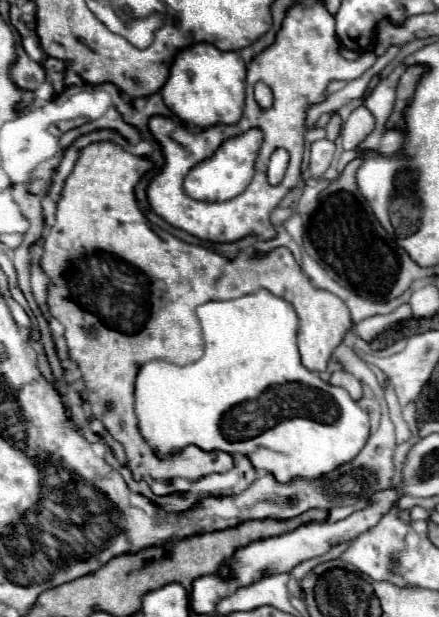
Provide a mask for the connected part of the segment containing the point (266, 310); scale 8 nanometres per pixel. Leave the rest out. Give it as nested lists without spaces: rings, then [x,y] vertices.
[[[266,290],[254,292],[254,294],[246,294],[242,298],[234,298],[234,300],[222,300],[222,302],[204,302],[198,306],[198,318],[200,318],[200,326],[204,332],[204,356],[190,366],[172,366],[164,360],[154,360],[148,362],[140,368],[140,376],[136,376],[136,390],[134,390],[134,400],[136,400],[136,416],[138,416],[138,424],[140,424],[140,432],[144,436],[144,440],[154,448],[154,452],[160,458],[170,456],[172,452],[188,446],[188,444],[196,444],[202,450],[226,450],[230,454],[248,454],[248,458],[252,460],[254,468],[264,468],[268,472],[272,472],[276,476],[278,482],[288,482],[296,476],[302,478],[320,478],[322,474],[328,474],[330,470],[338,468],[340,464],[350,462],[366,444],[368,440],[368,430],[370,430],[370,420],[368,414],[350,398],[350,394],[344,388],[332,386],[324,380],[320,380],[312,370],[306,370],[302,366],[300,354],[298,354],[298,346],[296,346],[296,330],[298,330],[298,314],[296,310],[290,306],[290,302],[286,302],[284,298],[278,298]]]

